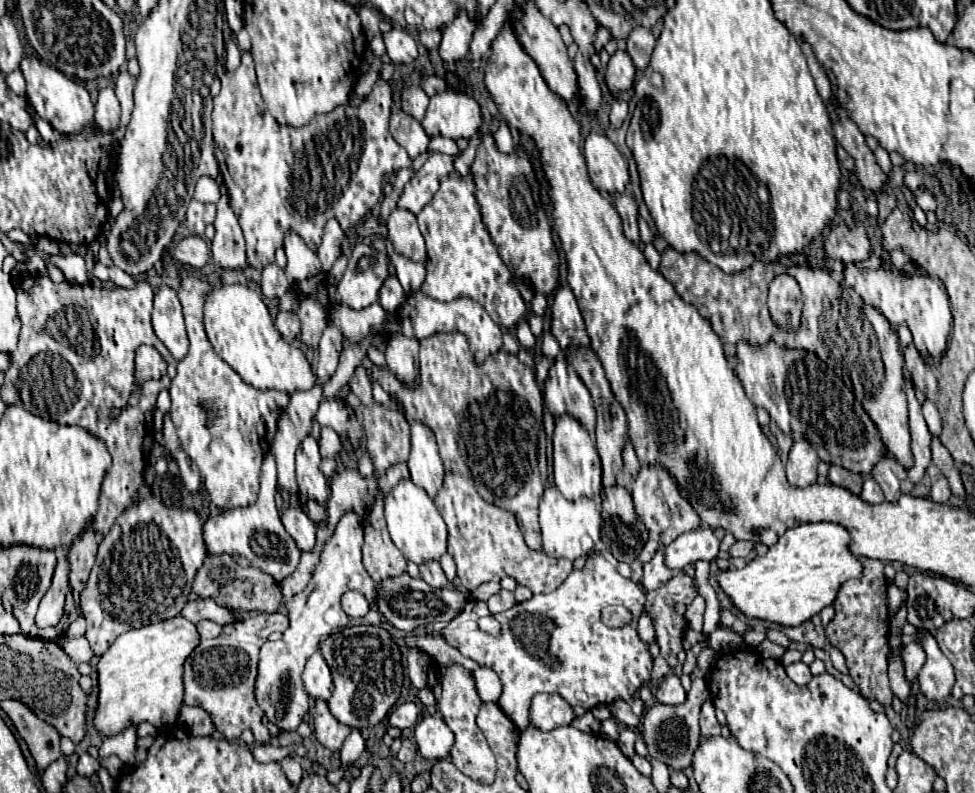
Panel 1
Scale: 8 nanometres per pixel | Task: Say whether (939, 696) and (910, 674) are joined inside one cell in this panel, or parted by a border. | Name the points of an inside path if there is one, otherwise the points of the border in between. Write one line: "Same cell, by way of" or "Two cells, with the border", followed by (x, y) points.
Two cells, with the border (917, 641), (917, 644), (921, 645), (926, 654), (925, 663), (917, 679)

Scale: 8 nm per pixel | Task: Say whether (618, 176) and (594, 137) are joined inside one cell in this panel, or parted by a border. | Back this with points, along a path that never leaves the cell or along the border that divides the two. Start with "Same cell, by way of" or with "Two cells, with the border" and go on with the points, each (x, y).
Same cell, by way of (609, 157)

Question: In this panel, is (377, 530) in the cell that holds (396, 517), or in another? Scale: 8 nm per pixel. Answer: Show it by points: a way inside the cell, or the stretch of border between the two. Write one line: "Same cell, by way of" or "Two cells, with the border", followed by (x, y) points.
Two cells, with the border (386, 493), (384, 515), (386, 518), (387, 528), (391, 540), (393, 540), (395, 546), (399, 548), (401, 554), (405, 557), (405, 560), (408, 561)

